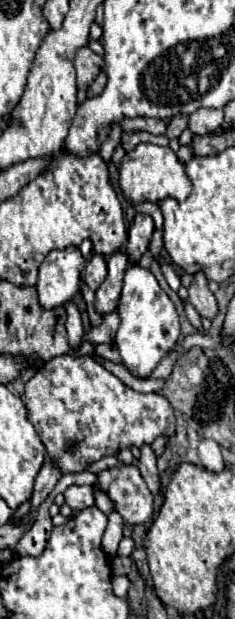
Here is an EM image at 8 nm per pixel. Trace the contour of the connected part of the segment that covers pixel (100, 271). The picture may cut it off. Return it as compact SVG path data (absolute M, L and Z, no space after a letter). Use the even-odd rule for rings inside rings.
M92 256L84 268L84 284L90 288L90 290L96 290L104 278L106 278L106 260L102 256Z

